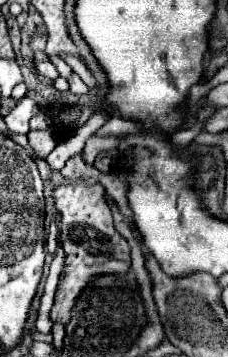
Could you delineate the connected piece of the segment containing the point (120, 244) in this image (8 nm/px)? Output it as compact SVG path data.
M85 181L63 183L57 189L53 189L55 209L59 213L57 241L65 249L65 263L61 269L65 277L57 285L55 303L49 311L51 323L61 323L61 325L69 323L77 297L85 287L91 285L95 277L109 273L127 273L127 269L131 267L131 249L127 241L115 231L115 225L111 221L111 211L103 199L103 191L105 187L101 183L89 185Z

